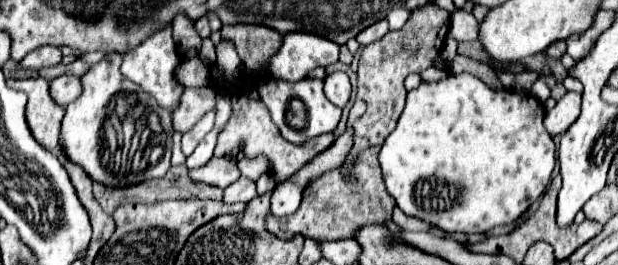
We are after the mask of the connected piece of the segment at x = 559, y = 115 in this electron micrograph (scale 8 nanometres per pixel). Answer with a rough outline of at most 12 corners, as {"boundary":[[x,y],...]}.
{"boundary":[[566,93],[544,125],[550,135],[564,133],[580,115],[580,95]]}

